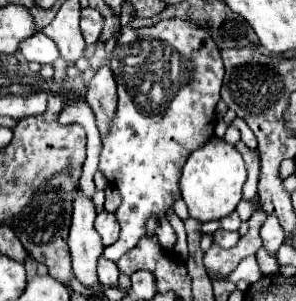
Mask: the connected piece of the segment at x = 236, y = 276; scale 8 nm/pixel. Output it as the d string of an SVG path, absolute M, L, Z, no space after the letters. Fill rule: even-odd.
M247 257L241 261L241 265L233 271L228 277L229 281L239 283L239 281L247 281L247 283L255 283L261 279L261 271L259 265L255 261L255 257Z

